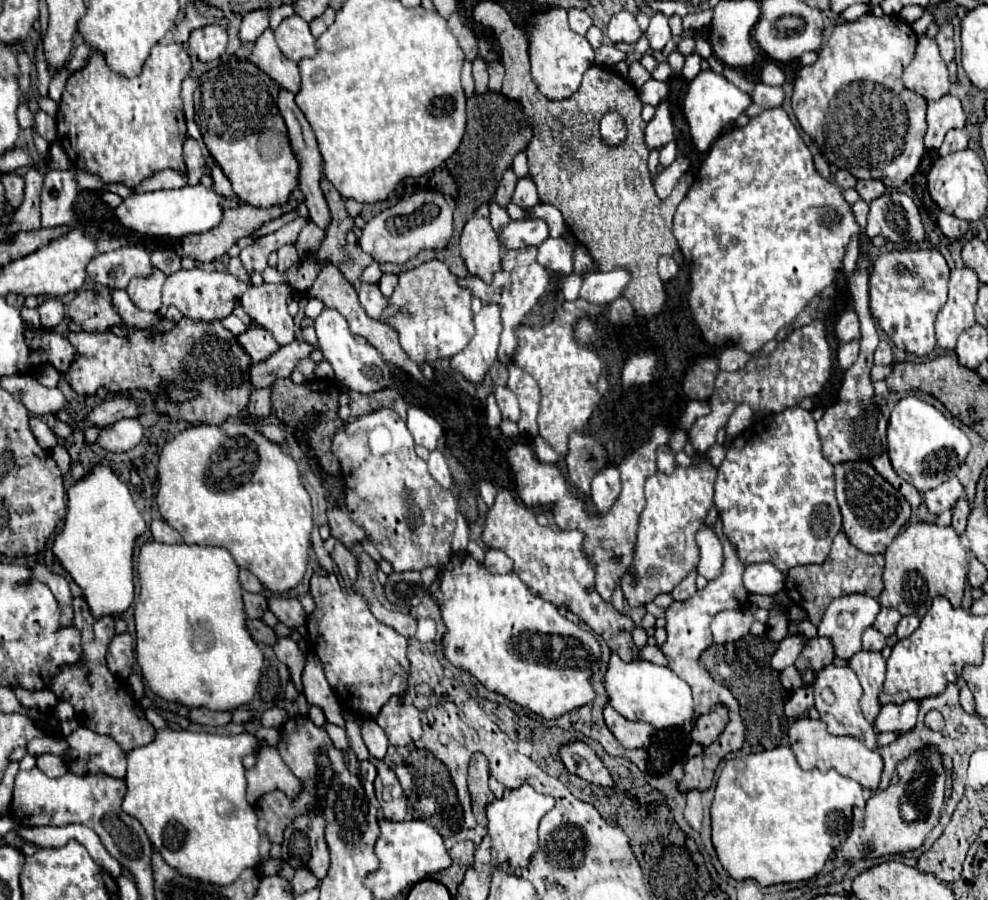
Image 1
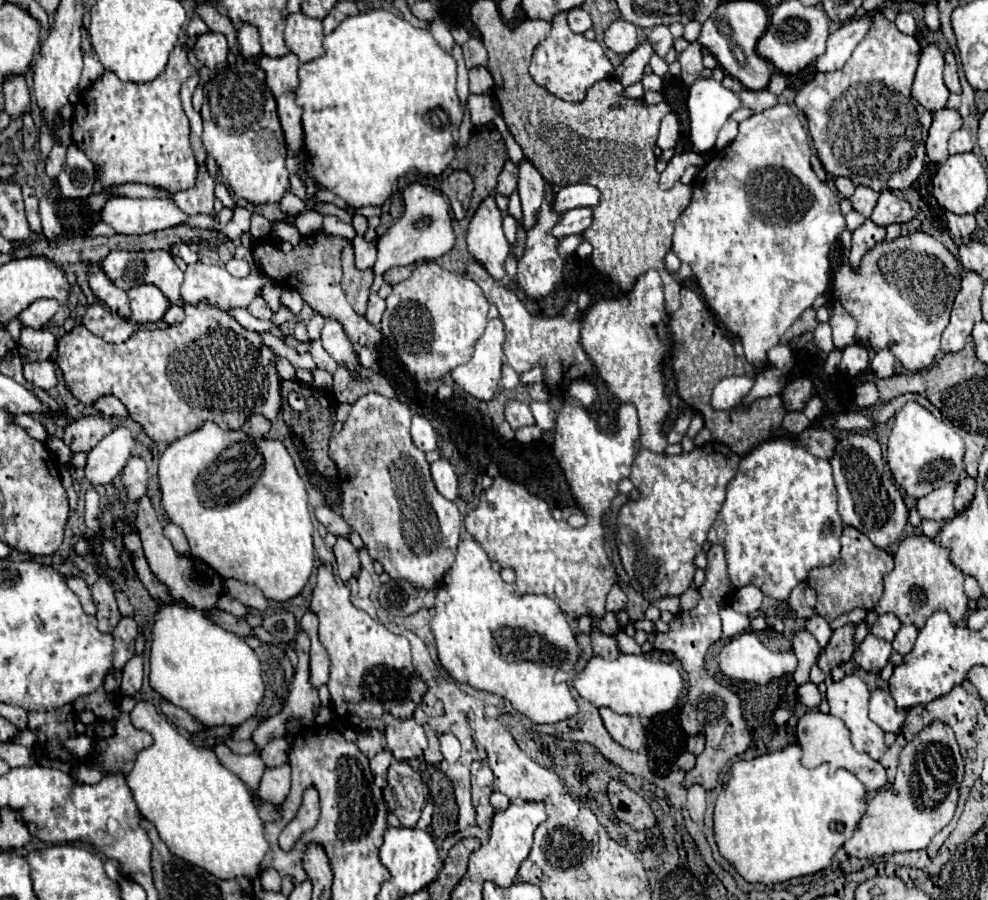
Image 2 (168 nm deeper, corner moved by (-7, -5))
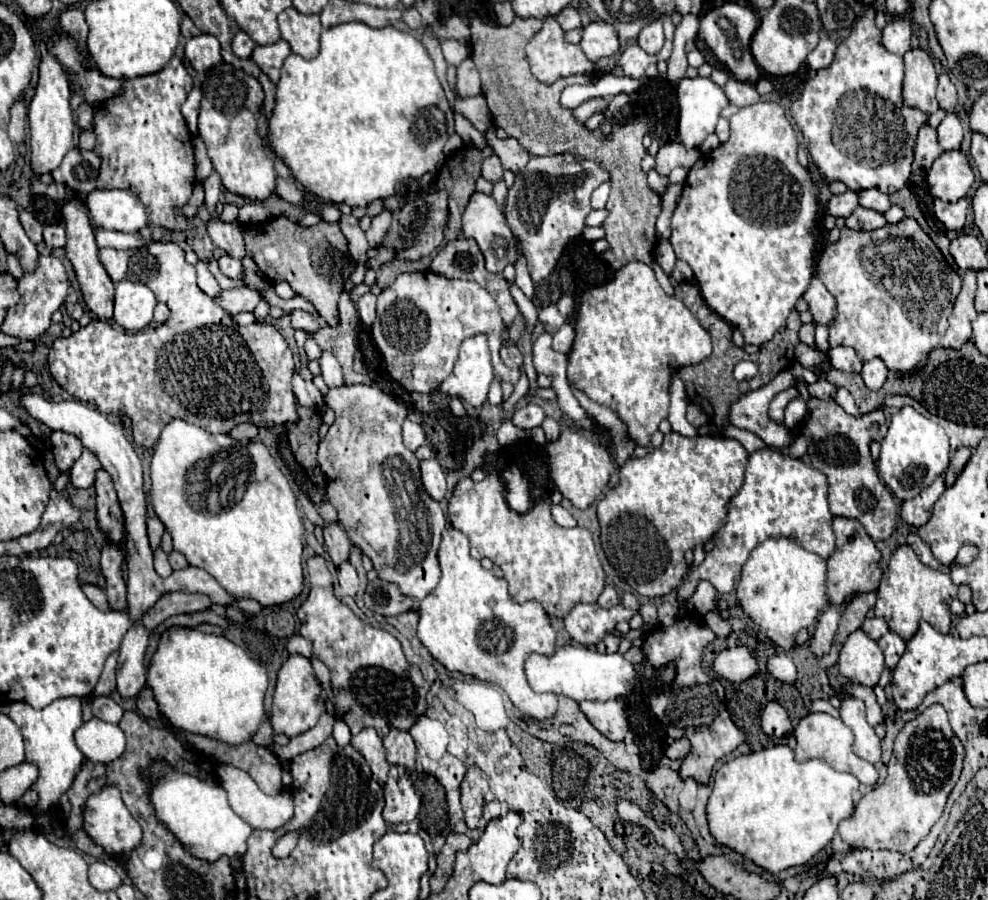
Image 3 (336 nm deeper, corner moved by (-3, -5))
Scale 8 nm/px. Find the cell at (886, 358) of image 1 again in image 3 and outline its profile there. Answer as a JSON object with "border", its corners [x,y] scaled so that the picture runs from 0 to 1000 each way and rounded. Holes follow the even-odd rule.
{"border":[[[883,398],[883,400],[874,402],[872,420],[874,420],[874,427],[881,433],[893,431],[893,427],[897,424],[897,418],[899,418],[899,409],[897,409],[897,404],[891,398]]]}

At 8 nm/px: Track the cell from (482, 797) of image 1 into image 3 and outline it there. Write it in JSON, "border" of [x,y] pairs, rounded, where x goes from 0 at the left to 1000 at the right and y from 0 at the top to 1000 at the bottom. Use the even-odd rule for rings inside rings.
{"border":[[[476,851],[468,873],[468,900],[470,900],[470,911],[474,920],[482,920],[484,911],[488,909],[488,898],[490,898],[490,882],[494,880],[494,867],[492,860],[484,851]]]}

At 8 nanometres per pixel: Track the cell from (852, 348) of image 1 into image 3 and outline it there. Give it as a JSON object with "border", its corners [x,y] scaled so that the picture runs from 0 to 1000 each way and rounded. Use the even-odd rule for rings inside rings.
{"border":[[[854,384],[842,387],[840,389],[840,404],[848,411],[854,411],[854,413],[866,413],[866,416],[872,413],[872,400],[866,396],[864,387],[854,387]]]}

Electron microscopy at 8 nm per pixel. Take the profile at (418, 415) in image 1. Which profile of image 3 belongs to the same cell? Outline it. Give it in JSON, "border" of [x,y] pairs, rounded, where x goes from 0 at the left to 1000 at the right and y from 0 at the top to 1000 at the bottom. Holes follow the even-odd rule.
{"border":[[[411,464],[409,467],[409,473],[407,473],[407,484],[409,484],[409,493],[419,502],[423,500],[427,493],[431,493],[431,484],[429,484],[429,478],[423,469]]]}

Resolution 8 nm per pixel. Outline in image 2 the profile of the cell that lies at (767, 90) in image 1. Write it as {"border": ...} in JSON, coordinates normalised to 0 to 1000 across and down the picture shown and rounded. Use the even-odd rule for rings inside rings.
{"border":[[[753,98],[753,100],[747,104],[747,109],[749,109],[751,116],[753,116],[755,120],[759,120],[761,124],[771,124],[771,122],[775,122],[775,120],[781,120],[781,118],[787,113],[787,109],[785,109],[781,102],[777,102],[777,100],[767,100],[767,102],[763,102],[763,100]]]}

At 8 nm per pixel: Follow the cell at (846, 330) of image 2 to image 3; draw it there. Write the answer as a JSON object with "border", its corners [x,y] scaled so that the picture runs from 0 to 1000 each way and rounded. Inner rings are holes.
{"border":[[[826,307],[822,309],[822,313],[820,313],[820,318],[818,318],[818,322],[816,322],[816,327],[812,331],[818,333],[818,342],[820,342],[826,360],[840,362],[844,358],[846,333]]]}

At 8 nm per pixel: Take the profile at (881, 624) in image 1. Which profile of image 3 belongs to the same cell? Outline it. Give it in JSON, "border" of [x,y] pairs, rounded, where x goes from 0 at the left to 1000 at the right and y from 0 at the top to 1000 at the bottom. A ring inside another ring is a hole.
{"border":[[[877,687],[872,700],[874,700],[881,709],[891,711],[891,709],[899,702],[899,693],[897,693],[895,687]]]}

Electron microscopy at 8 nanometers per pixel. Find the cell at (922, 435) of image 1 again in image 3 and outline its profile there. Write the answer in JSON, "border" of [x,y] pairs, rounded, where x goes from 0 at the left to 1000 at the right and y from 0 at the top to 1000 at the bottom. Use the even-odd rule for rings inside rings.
{"border":[[[915,451],[903,460],[899,482],[893,489],[889,524],[911,556],[921,556],[929,551],[933,542],[941,540],[949,529],[957,524],[960,516],[962,516],[962,491],[953,473],[929,460],[923,451]]]}

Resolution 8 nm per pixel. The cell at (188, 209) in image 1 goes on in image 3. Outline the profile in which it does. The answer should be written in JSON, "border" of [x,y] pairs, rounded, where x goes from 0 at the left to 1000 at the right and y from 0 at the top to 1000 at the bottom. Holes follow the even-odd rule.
{"border":[[[93,211],[87,227],[99,253],[140,258],[152,247],[148,229],[132,211]]]}

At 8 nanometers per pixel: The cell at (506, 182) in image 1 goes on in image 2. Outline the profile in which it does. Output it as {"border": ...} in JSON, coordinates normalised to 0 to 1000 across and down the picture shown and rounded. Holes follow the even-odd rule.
{"border":[[[512,178],[512,182],[508,184],[508,191],[504,196],[504,207],[502,207],[502,213],[510,216],[510,218],[516,218],[524,207],[524,184],[516,178]]]}

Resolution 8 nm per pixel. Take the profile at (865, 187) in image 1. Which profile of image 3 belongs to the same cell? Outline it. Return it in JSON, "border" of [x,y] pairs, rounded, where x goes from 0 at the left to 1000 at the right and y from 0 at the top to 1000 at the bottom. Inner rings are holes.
{"border":[[[858,211],[854,216],[846,216],[840,220],[838,224],[838,238],[842,240],[860,240],[860,236],[864,236],[864,231],[868,231],[868,216]]]}

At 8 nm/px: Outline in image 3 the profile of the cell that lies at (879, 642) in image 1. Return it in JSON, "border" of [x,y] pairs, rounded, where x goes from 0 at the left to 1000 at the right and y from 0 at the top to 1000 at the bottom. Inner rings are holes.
{"border":[[[866,700],[852,718],[848,733],[850,749],[872,762],[887,762],[895,744],[895,729],[889,713]]]}

